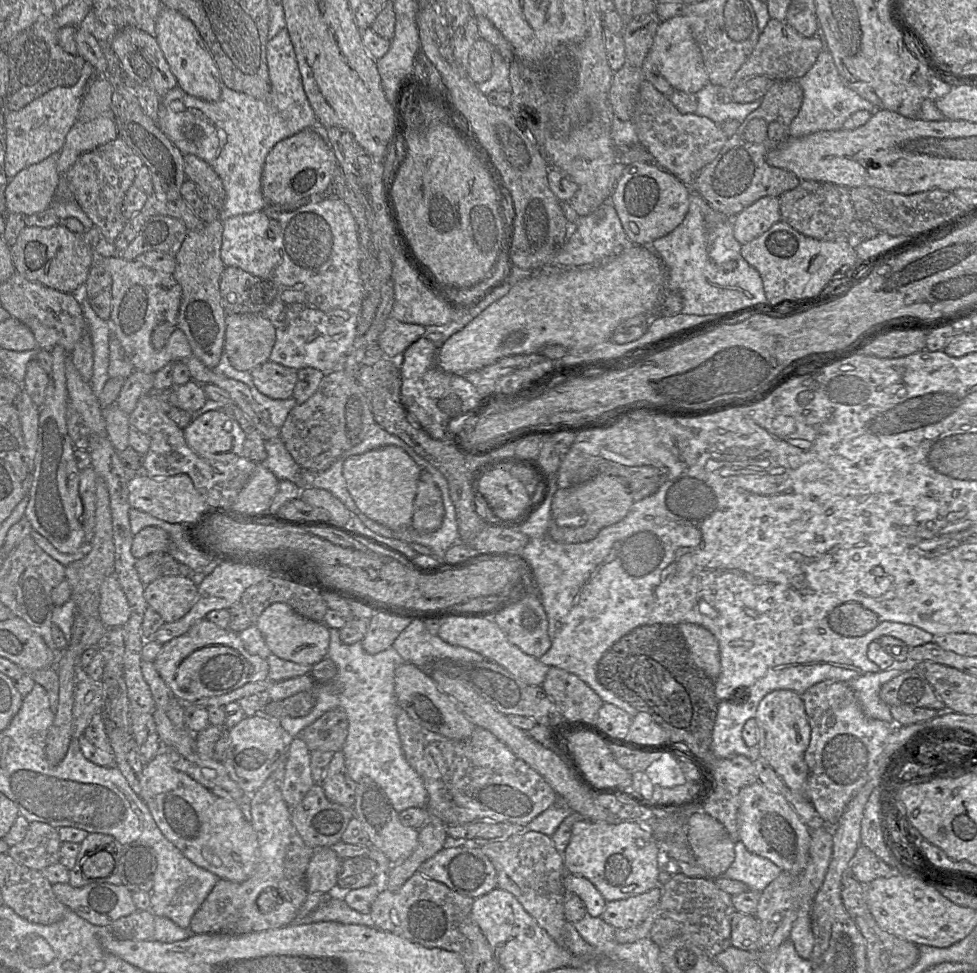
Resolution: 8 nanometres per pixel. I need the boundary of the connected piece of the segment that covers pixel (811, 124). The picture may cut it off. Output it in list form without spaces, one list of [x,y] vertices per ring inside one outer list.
[[[823,50],[812,68],[800,79],[803,89],[803,102],[798,115],[790,125],[790,137],[800,138],[819,131],[842,129],[844,122],[855,112],[866,110],[873,113],[876,107],[843,82],[835,66],[833,56],[828,50]]]

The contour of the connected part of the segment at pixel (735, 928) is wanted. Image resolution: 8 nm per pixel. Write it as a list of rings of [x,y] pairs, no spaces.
[[[735,911],[731,917],[731,946],[750,952],[760,948],[760,924],[754,915]]]

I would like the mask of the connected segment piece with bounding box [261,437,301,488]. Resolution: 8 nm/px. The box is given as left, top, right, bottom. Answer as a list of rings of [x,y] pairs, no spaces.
[[[280,437],[265,441],[266,459],[261,463],[279,481],[289,480],[301,488],[301,468],[294,461]]]

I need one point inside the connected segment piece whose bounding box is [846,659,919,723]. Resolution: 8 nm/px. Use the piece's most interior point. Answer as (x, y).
(867, 687)

